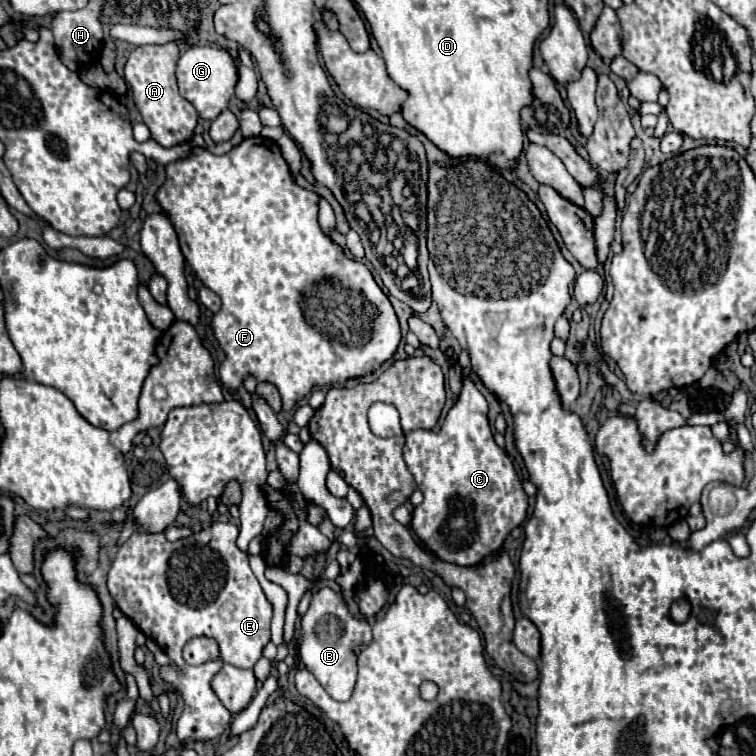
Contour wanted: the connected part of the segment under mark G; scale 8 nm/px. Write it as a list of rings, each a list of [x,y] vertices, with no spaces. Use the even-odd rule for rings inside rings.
[[[194,45],[190,47],[178,61],[176,67],[180,95],[184,95],[202,119],[216,119],[234,97],[234,87],[238,83],[238,65],[234,57],[226,49],[218,49],[214,45]]]

